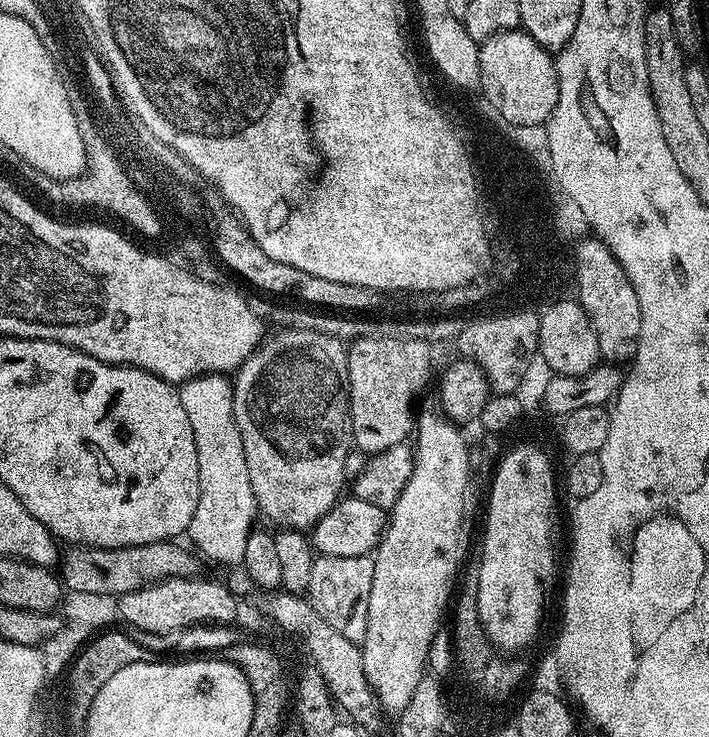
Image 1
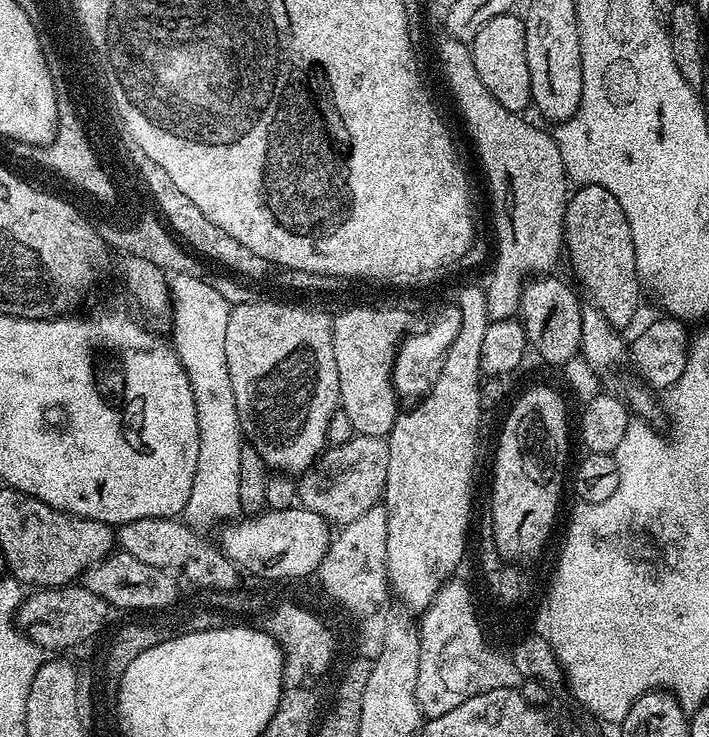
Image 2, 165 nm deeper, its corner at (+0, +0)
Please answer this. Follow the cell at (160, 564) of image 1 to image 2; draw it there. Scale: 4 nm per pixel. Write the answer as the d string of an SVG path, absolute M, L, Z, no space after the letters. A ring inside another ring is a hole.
M38 498L24 500L24 578L20 583L36 590L71 585L88 568L111 556L117 544L111 524L59 512Z

